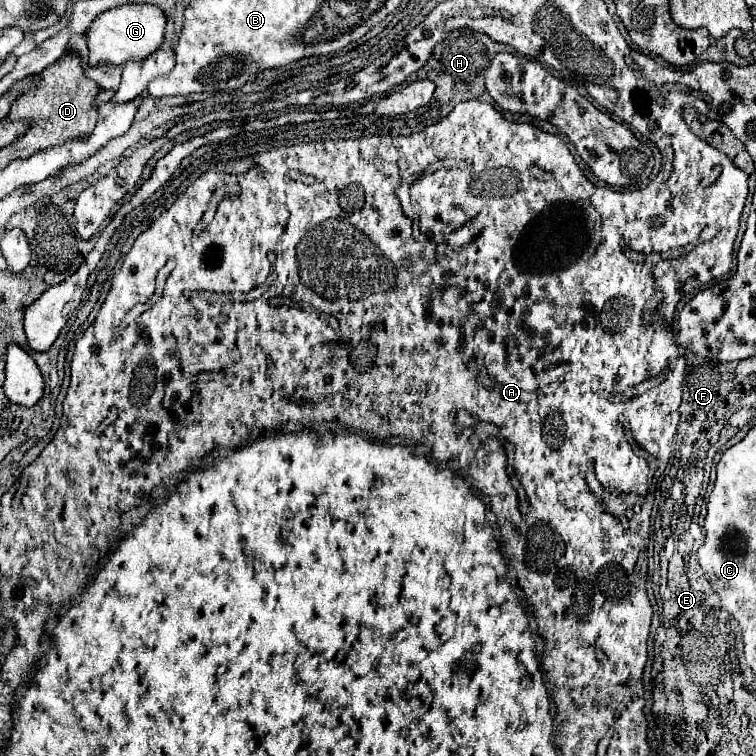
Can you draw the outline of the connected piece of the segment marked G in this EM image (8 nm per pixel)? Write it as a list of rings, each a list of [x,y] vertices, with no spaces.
[[[126,4],[102,12],[86,30],[86,44],[90,50],[88,66],[98,66],[100,62],[126,64],[128,60],[144,60],[164,42],[164,26],[164,12],[152,4]]]

